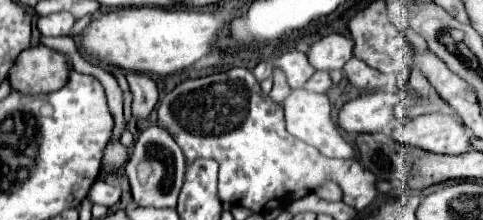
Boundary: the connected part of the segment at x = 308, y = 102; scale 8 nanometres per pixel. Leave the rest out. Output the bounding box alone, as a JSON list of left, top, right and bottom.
[284,88,356,160]

